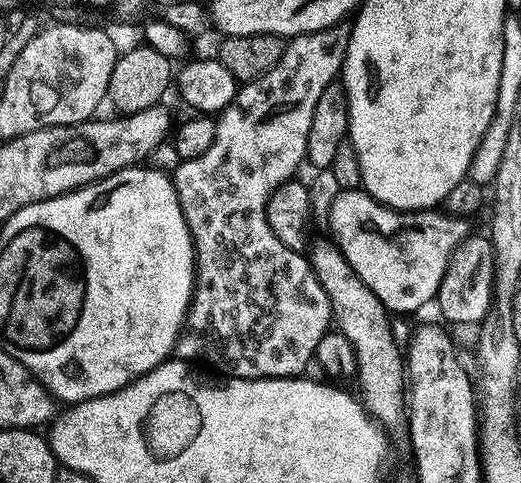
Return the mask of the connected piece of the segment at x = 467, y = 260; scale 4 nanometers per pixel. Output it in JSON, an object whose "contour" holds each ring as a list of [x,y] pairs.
{"contour":[[[485,233],[473,234],[463,238],[450,253],[448,268],[440,280],[436,307],[447,318],[447,323],[481,323],[494,299],[494,249]]]}

